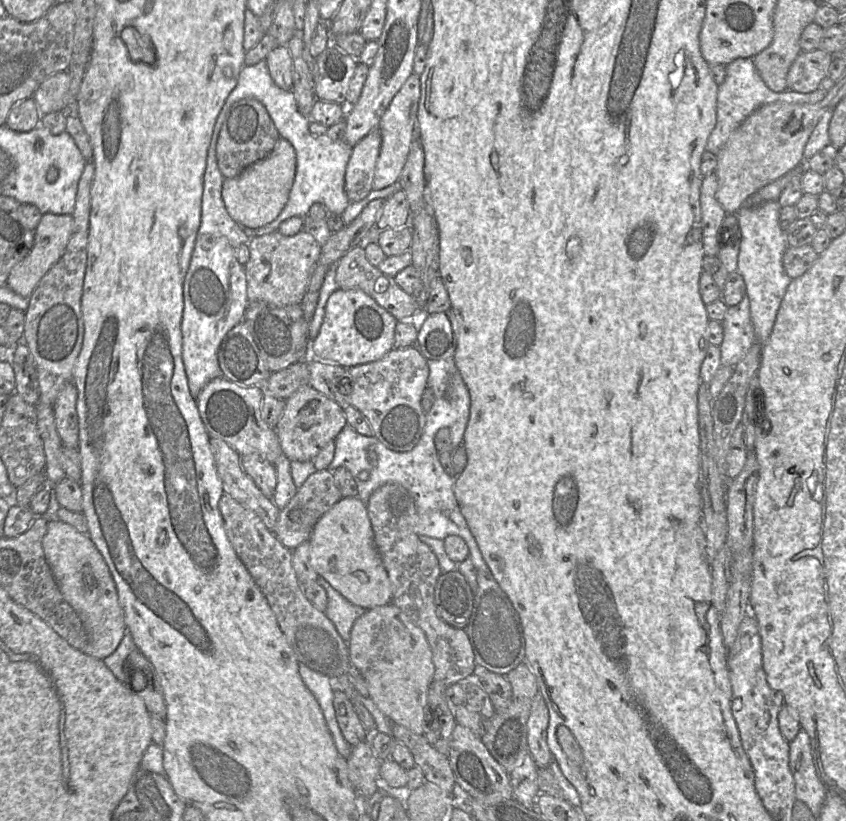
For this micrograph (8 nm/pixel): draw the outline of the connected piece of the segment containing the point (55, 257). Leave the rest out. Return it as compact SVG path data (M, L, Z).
M43 214L38 226L34 230L34 245L30 252L20 260L11 270L6 285L16 294L30 298L42 277L55 265L64 254L68 241L73 232L72 215Z

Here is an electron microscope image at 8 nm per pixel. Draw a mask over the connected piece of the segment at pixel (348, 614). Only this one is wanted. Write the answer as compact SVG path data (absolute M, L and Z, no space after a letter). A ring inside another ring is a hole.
M319 576L316 581L327 593L327 607L324 614L334 624L342 639L348 643L354 622L365 613L366 609L349 602L323 577Z

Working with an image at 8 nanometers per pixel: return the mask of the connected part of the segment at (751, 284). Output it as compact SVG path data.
M770 201L757 207L742 206L735 213L741 231L737 272L743 277L746 285L756 343L760 345L770 337L783 297L793 280L783 266L783 256L788 244L787 233L783 232L779 223L780 209L778 201Z

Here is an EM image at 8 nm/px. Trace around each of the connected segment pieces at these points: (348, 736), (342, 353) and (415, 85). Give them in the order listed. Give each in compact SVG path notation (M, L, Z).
M335 690L333 693L335 717L344 739L352 746L369 740L370 734L354 711L351 701L345 693Z
M337 289L325 307L325 316L317 337L311 342L311 356L344 368L382 359L394 348L398 321L362 290Z
M412 73L391 101L379 124L381 148L374 172L372 190L382 190L391 185L399 186L399 178L406 163L413 140L419 137L418 107L420 76Z

